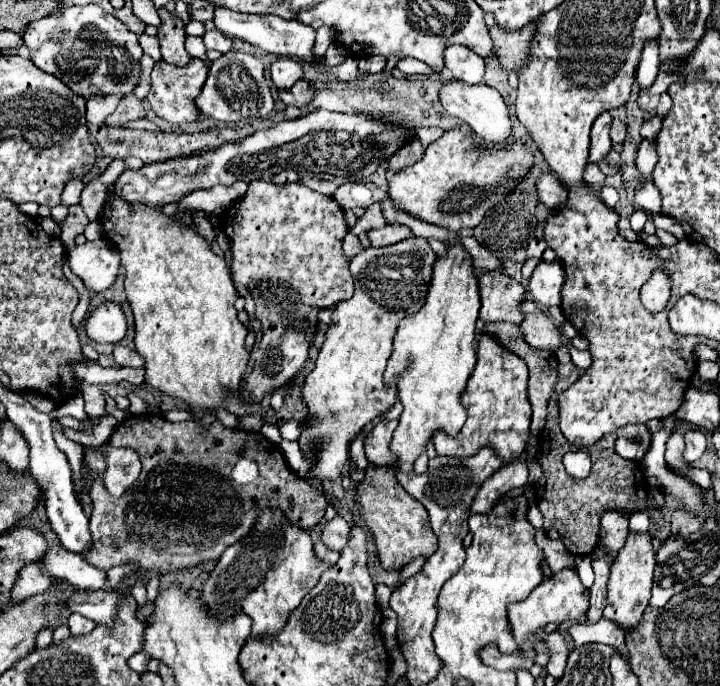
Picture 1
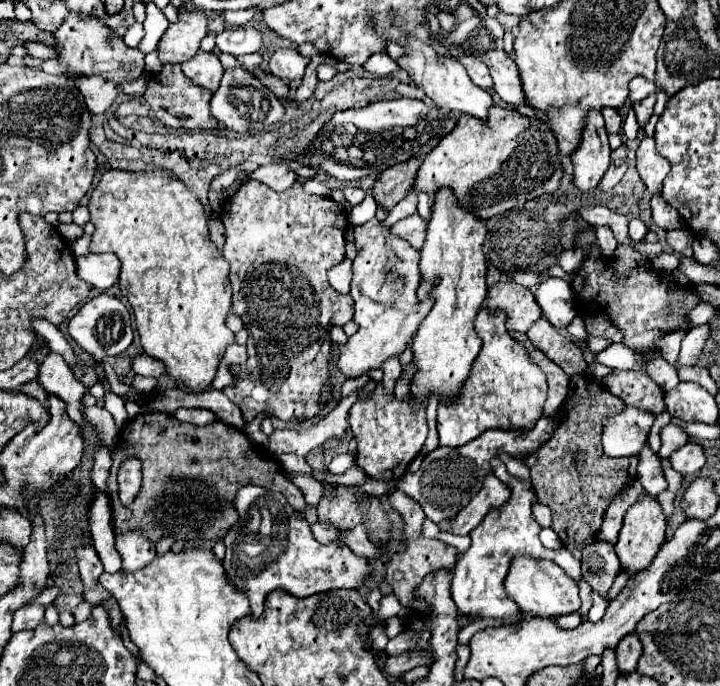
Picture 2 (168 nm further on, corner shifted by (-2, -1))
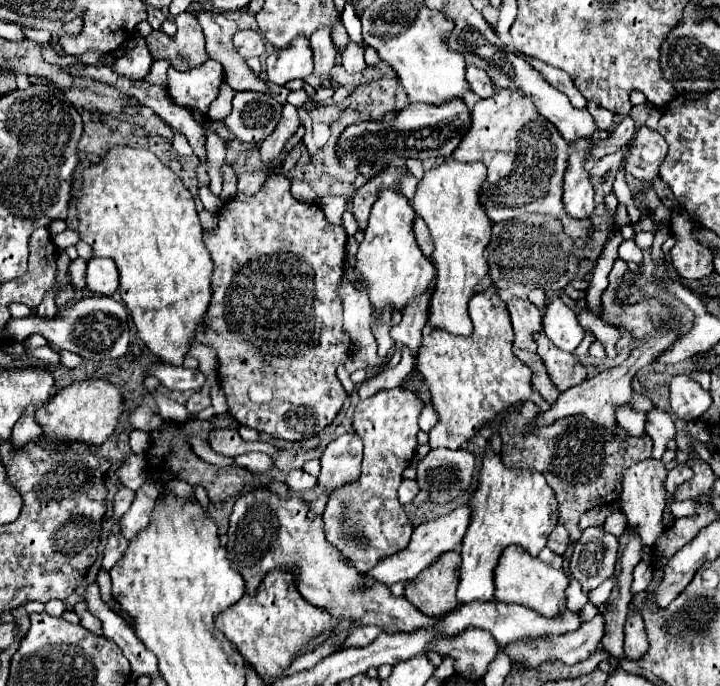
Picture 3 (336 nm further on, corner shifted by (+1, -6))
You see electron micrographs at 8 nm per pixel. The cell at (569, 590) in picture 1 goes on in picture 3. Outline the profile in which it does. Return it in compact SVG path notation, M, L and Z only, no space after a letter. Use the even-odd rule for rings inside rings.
M507 546L499 558L499 564L495 568L495 598L503 602L515 602L523 604L527 608L537 610L543 616L555 616L559 614L559 608L565 606L565 588L569 584L569 578L563 570L551 568L549 564L541 562L539 558L533 558L527 554L521 546Z

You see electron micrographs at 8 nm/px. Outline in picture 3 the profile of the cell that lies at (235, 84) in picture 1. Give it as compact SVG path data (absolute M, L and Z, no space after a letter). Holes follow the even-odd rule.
M237 92L233 98L233 112L223 120L223 124L235 134L237 140L261 144L279 124L281 110L283 104L277 104L277 100L267 92Z

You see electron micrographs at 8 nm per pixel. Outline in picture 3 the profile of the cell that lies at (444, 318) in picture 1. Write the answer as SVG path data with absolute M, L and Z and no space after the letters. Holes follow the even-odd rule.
M445 158L433 168L425 170L411 200L411 206L427 222L435 242L433 260L437 266L437 280L435 292L431 294L427 320L429 328L443 328L461 336L469 336L473 330L467 304L471 294L475 294L477 282L489 272L483 250L489 244L491 220L479 200L485 174L487 168L483 162L459 162L455 158Z

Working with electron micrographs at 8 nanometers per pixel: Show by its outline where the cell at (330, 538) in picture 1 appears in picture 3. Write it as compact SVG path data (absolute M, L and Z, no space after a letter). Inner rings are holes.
M355 432L343 434L337 440L333 440L321 458L321 474L319 484L331 492L343 482L351 482L359 478L359 466L363 456L363 442Z

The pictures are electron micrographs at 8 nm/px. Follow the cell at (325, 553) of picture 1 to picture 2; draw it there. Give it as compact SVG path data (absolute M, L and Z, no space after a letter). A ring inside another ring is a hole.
M318 521L316 525L312 525L312 535L314 535L314 539L320 541L320 543L336 541L336 529L330 527L330 525L326 525L326 523L320 523L320 521Z

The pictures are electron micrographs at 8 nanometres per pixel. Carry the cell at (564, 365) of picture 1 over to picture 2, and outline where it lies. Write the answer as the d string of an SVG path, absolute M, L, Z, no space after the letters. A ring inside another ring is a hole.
M588 373L570 377L568 395L564 401L564 417L560 419L550 441L546 441L546 445L526 459L538 503L550 507L552 529L576 559L582 557L584 547L596 541L596 531L602 525L608 505L624 485L636 479L638 465L638 457L612 459L604 455L600 441L602 421L604 417L622 413L626 405L590 379L594 377Z

